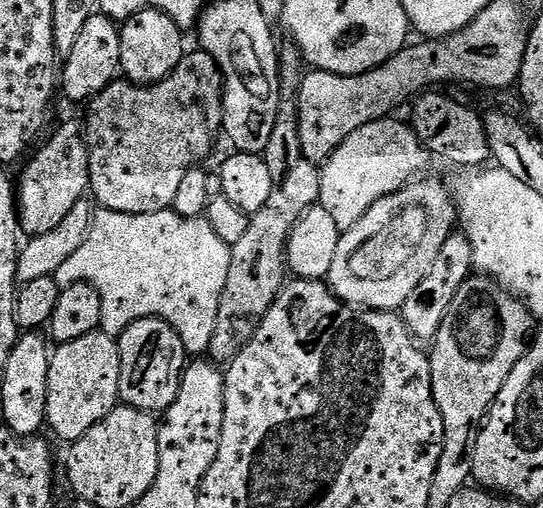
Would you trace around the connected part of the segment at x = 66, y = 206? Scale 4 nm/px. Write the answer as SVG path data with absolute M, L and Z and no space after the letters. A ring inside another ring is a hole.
M64 122L52 134L52 139L36 154L36 159L24 170L18 182L18 218L25 235L51 232L62 224L70 208L85 197L88 184L88 144L86 130L76 122Z

